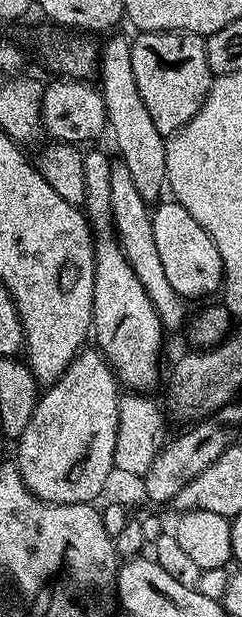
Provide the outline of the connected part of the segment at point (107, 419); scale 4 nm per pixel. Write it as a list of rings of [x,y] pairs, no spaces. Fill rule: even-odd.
[[[83,350],[79,352],[77,358],[64,370],[64,374],[61,378],[55,380],[53,384],[49,385],[49,387],[39,395],[38,405],[36,405],[34,411],[32,411],[28,426],[24,428],[22,436],[16,440],[16,446],[18,446],[16,463],[22,475],[24,486],[28,486],[28,490],[32,495],[36,498],[40,498],[43,504],[88,504],[97,501],[97,496],[101,494],[110,474],[114,472],[116,430],[119,428],[119,395],[120,385],[117,381],[117,376],[111,370],[110,365],[107,363],[102,353],[97,350],[91,350],[91,352],[89,352],[89,350]]]

